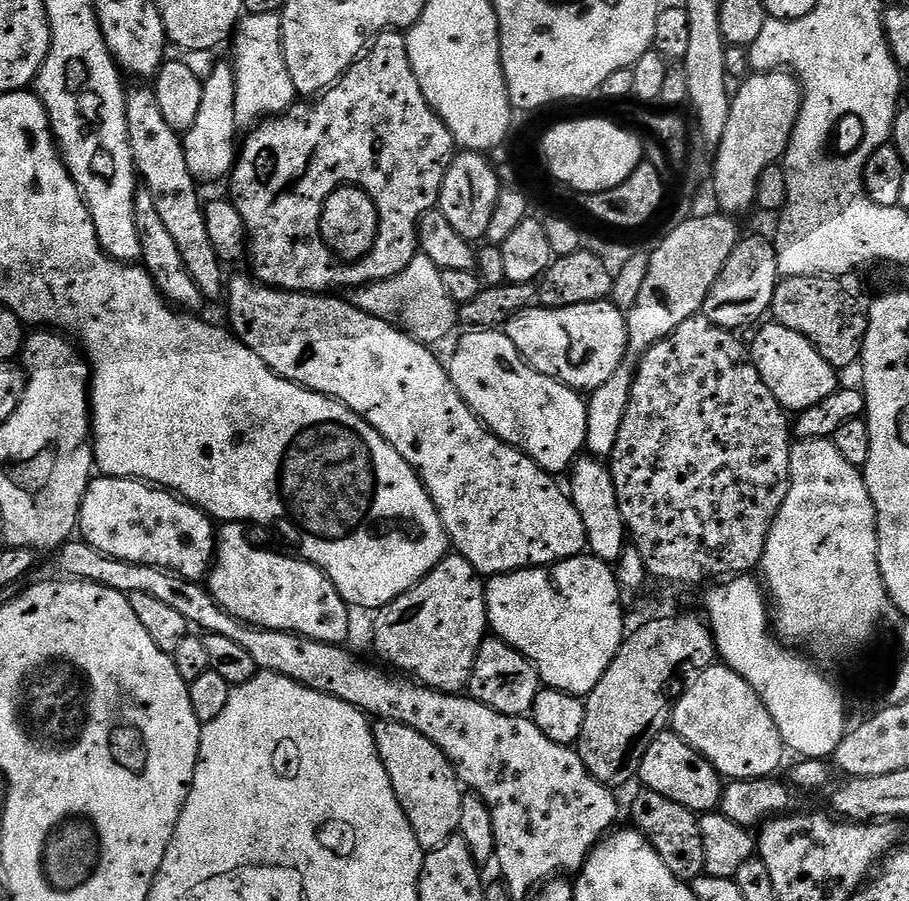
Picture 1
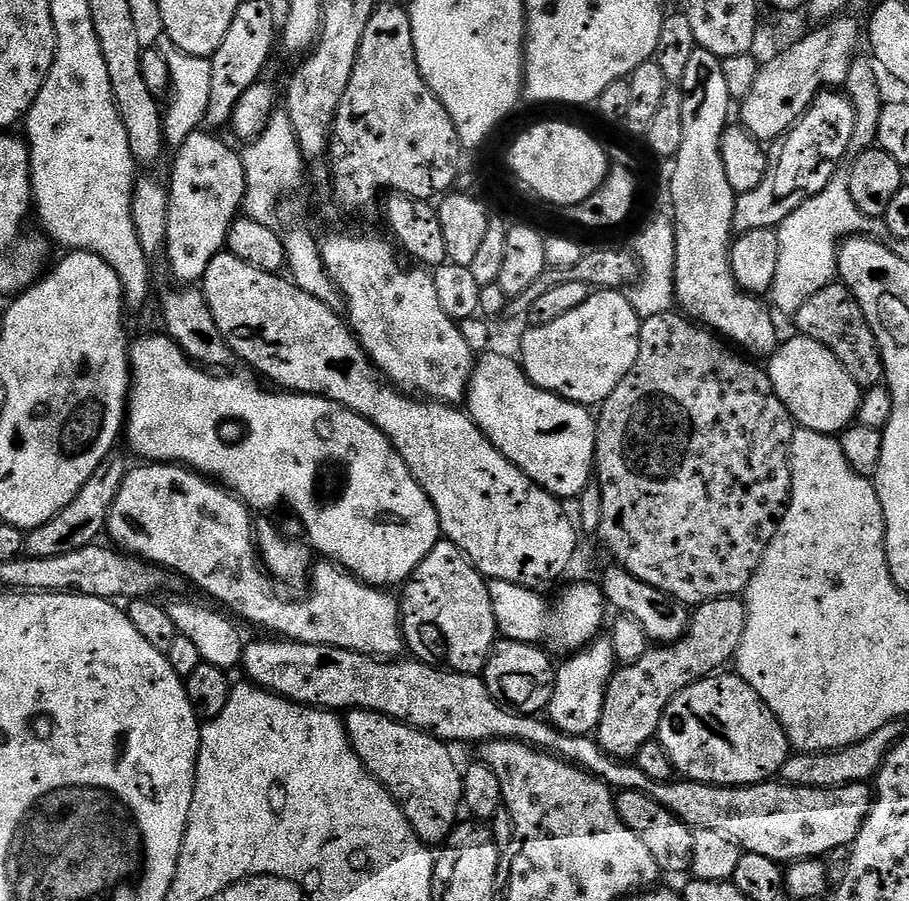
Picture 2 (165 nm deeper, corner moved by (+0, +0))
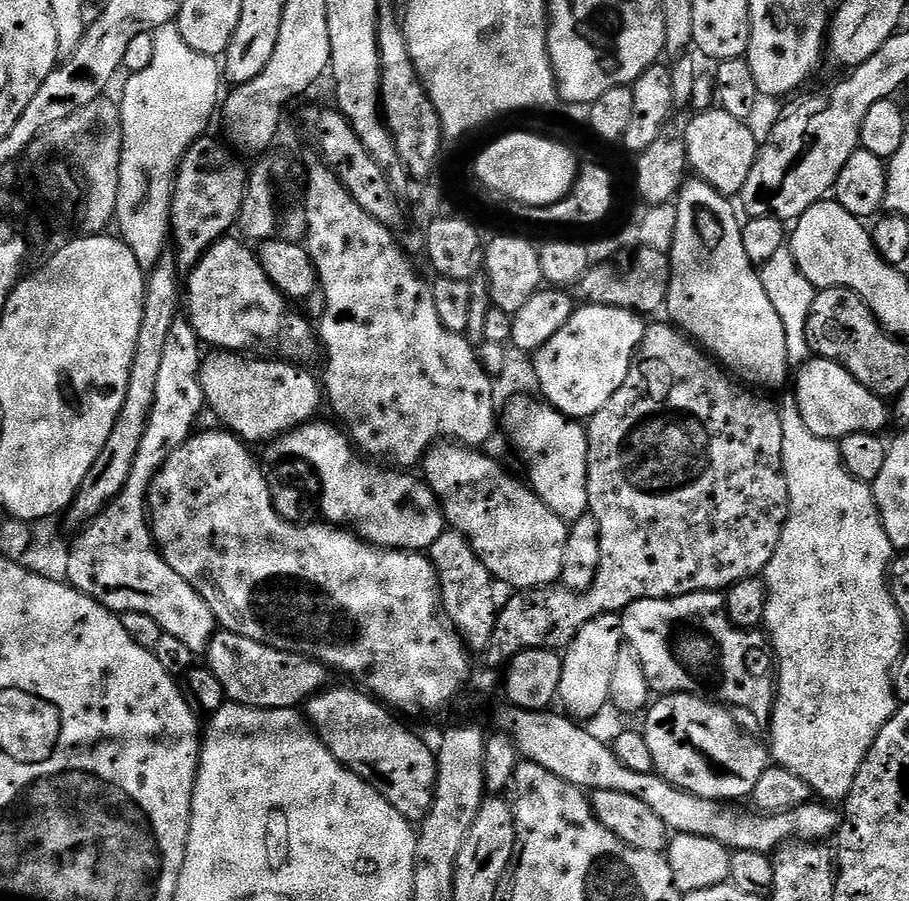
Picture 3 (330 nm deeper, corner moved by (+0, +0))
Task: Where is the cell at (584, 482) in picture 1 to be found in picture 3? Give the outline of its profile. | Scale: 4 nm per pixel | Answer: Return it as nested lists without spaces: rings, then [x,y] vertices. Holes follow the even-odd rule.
[[[695,592],[669,600],[639,600],[620,616],[624,639],[642,658],[649,689],[656,694],[685,692],[715,700],[729,709],[748,708],[756,720],[767,721],[776,702],[776,673],[771,643],[763,631],[737,628],[728,617],[728,601],[718,592]]]

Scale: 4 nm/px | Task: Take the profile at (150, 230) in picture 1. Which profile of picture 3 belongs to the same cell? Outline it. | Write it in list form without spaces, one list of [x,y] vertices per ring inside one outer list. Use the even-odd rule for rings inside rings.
[[[212,350],[205,355],[204,360],[200,363],[200,381],[202,382],[202,394],[204,395],[204,402],[207,411],[213,412],[218,419],[221,420],[223,427],[227,431],[231,432],[234,436],[239,436],[245,444],[249,446],[257,446],[256,444],[264,444],[269,440],[269,442],[275,442],[284,436],[287,432],[292,432],[296,428],[301,428],[304,424],[313,423],[317,419],[316,411],[319,410],[320,404],[322,408],[322,384],[312,372],[307,372],[304,366],[301,366],[296,362],[289,362],[283,358],[275,358],[276,360],[247,360],[247,355],[237,354],[234,352],[229,352],[227,350]]]

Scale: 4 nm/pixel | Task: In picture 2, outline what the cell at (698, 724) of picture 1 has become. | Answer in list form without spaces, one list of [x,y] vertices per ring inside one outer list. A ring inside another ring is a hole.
[[[713,674],[705,676],[704,679],[691,684],[689,688],[683,688],[679,694],[672,699],[666,706],[666,710],[660,718],[660,729],[658,731],[658,743],[664,747],[664,753],[667,754],[673,769],[683,779],[691,780],[697,784],[718,784],[721,786],[747,786],[749,784],[762,784],[771,781],[773,777],[780,771],[780,767],[786,762],[786,758],[790,754],[790,745],[788,735],[782,730],[782,726],[778,722],[778,718],[774,718],[774,714],[766,706],[766,702],[762,702],[762,698],[758,698],[755,690],[747,684],[747,682],[738,674],[732,676],[720,676],[724,674]]]

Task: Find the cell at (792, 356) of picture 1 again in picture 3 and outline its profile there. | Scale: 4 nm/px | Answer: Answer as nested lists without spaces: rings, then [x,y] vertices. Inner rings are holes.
[[[809,358],[799,365],[797,374],[794,376],[794,384],[796,380],[796,393],[794,399],[798,410],[802,414],[802,422],[806,422],[806,426],[810,426],[810,430],[814,430],[814,434],[818,438],[826,438],[827,440],[839,441],[843,436],[850,434],[858,434],[859,432],[883,433],[884,427],[890,424],[890,408],[881,397],[874,395],[866,386],[862,386],[862,382],[858,382],[845,370],[841,364],[833,360],[821,360],[819,358]]]

